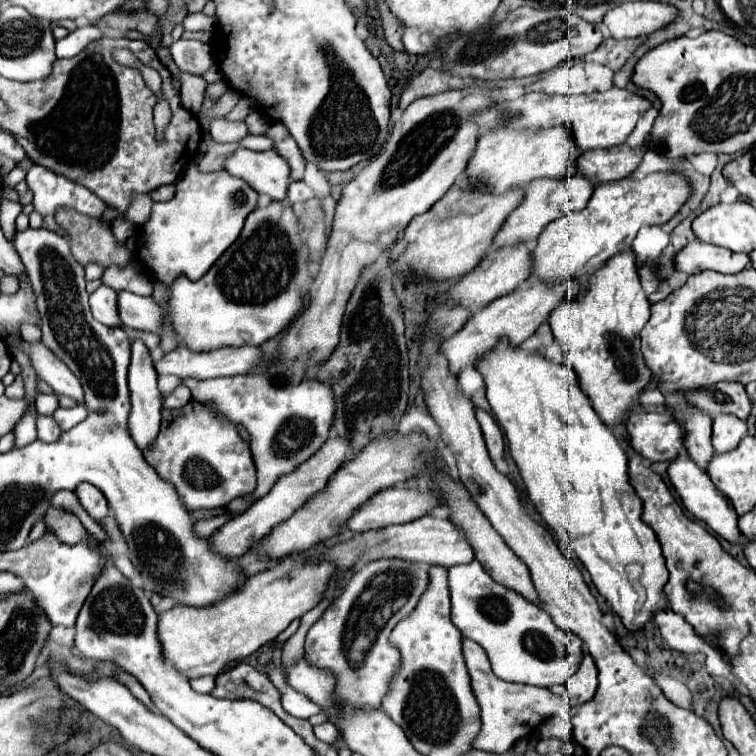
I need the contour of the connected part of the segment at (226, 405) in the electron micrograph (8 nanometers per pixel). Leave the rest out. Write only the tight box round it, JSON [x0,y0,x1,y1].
[182,372,334,498]

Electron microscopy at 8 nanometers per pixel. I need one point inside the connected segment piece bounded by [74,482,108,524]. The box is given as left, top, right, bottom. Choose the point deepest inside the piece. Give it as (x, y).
(93, 500)

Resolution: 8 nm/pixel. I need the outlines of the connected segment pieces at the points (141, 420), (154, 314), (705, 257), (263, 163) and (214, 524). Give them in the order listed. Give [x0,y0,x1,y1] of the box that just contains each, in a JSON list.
[[128,340,162,452],[118,292,162,334],[676,242,750,274],[226,148,290,200],[194,514,234,536]]

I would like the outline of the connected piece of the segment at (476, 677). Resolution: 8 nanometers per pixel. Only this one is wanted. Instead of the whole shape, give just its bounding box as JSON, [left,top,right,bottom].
[462,640,568,754]

